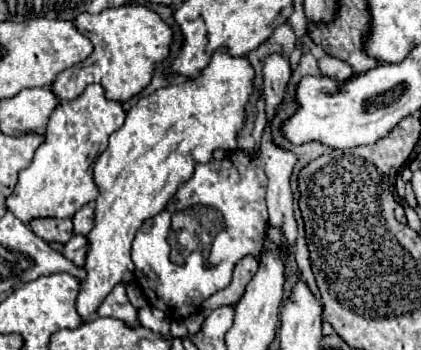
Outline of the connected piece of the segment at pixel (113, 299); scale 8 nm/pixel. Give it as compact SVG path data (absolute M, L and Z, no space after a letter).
M118 285L106 299L104 305L100 305L98 309L100 317L116 317L120 321L124 321L128 327L138 327L138 311L132 307L132 303L126 297L126 287Z

